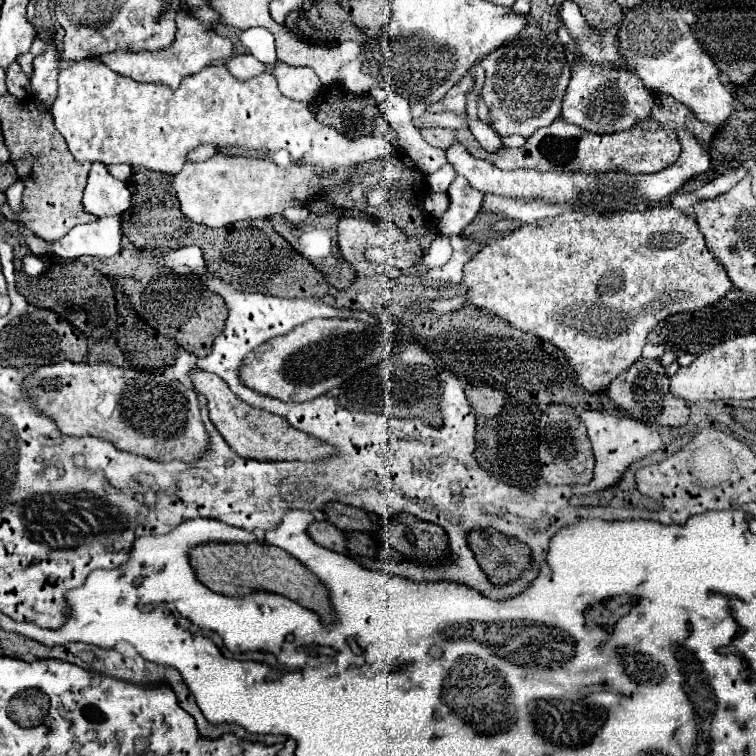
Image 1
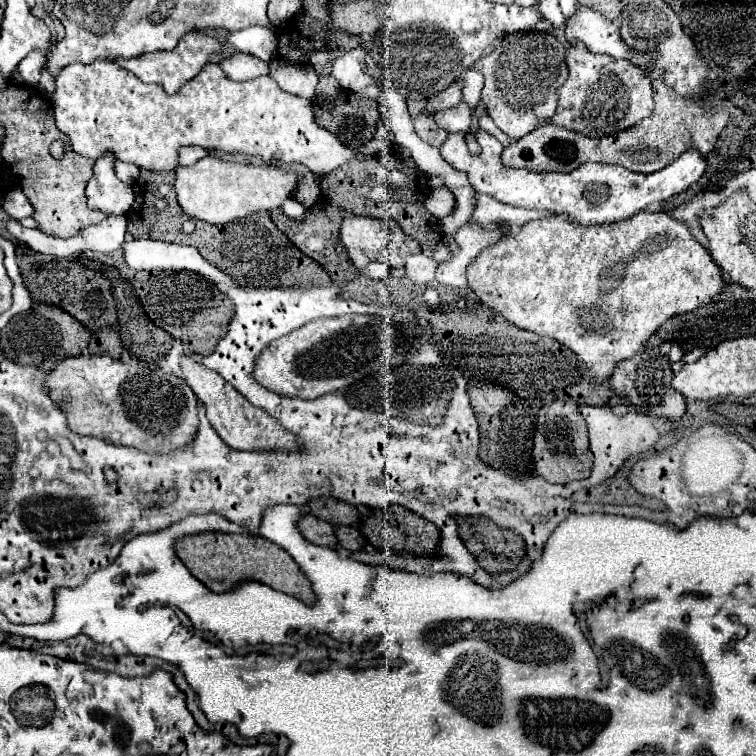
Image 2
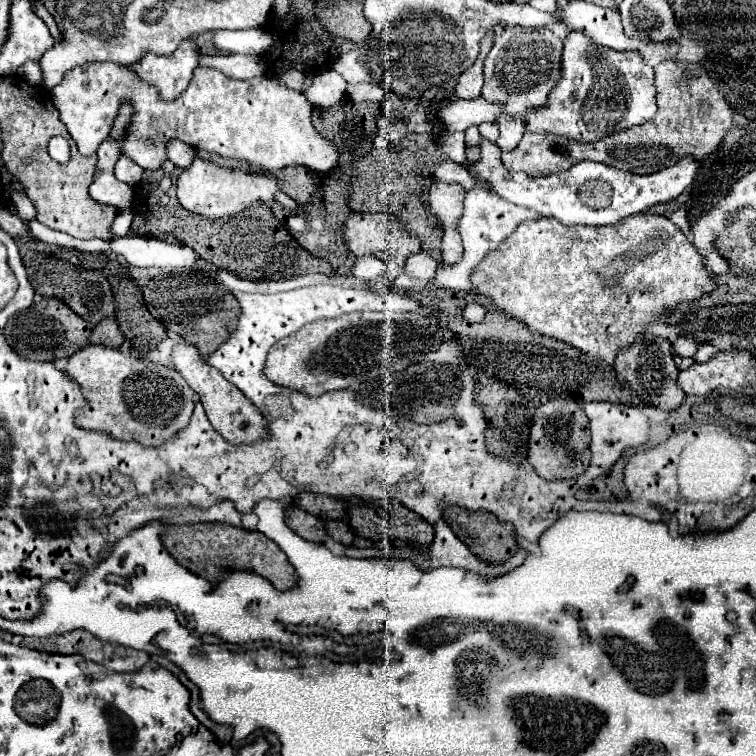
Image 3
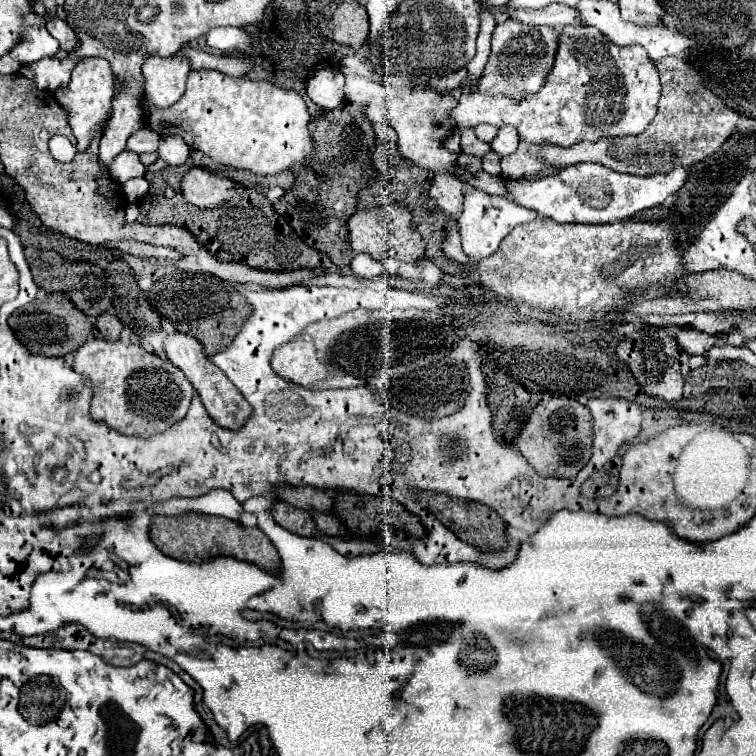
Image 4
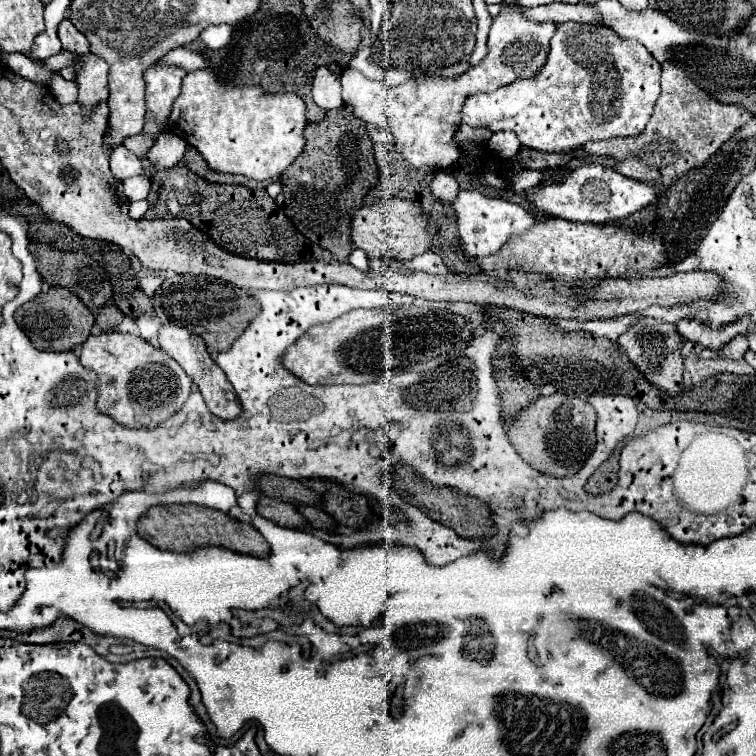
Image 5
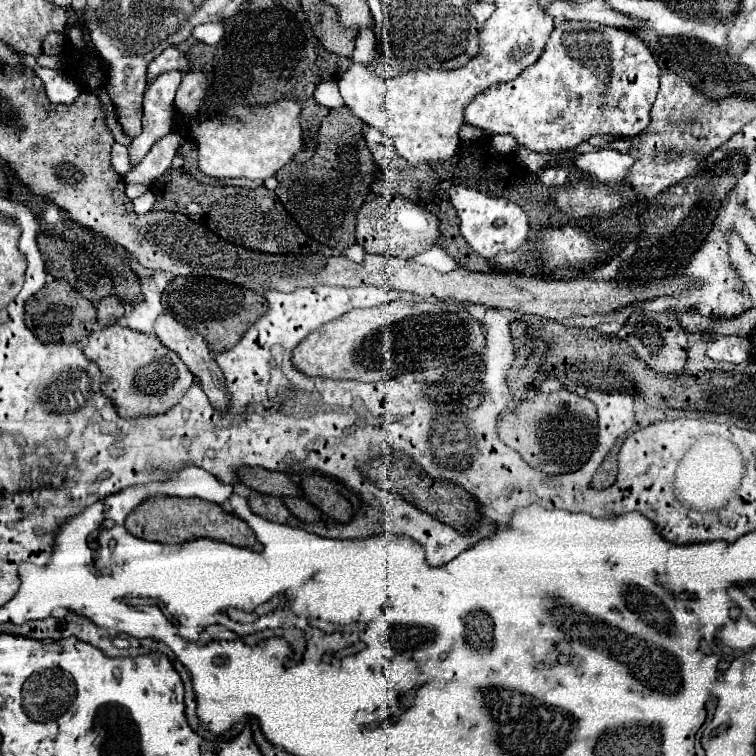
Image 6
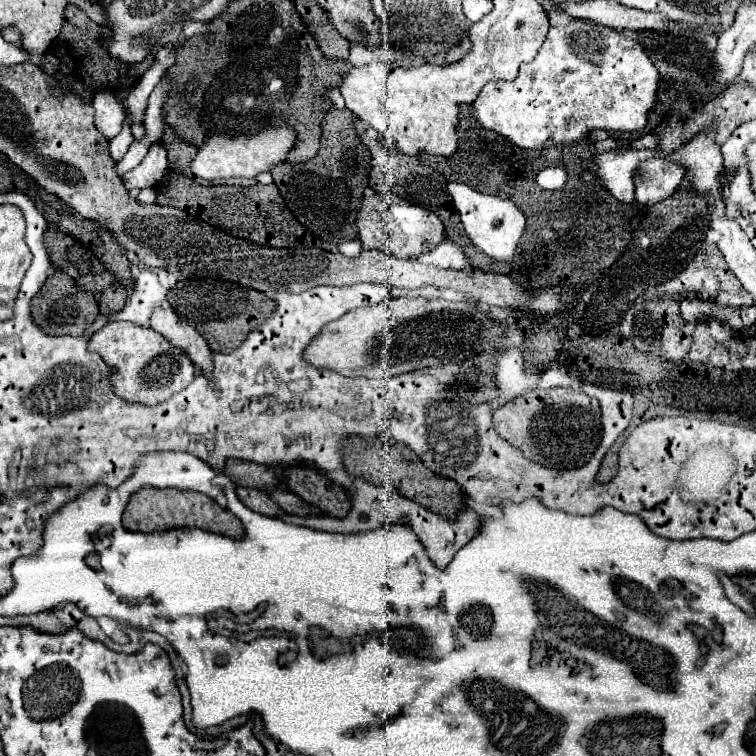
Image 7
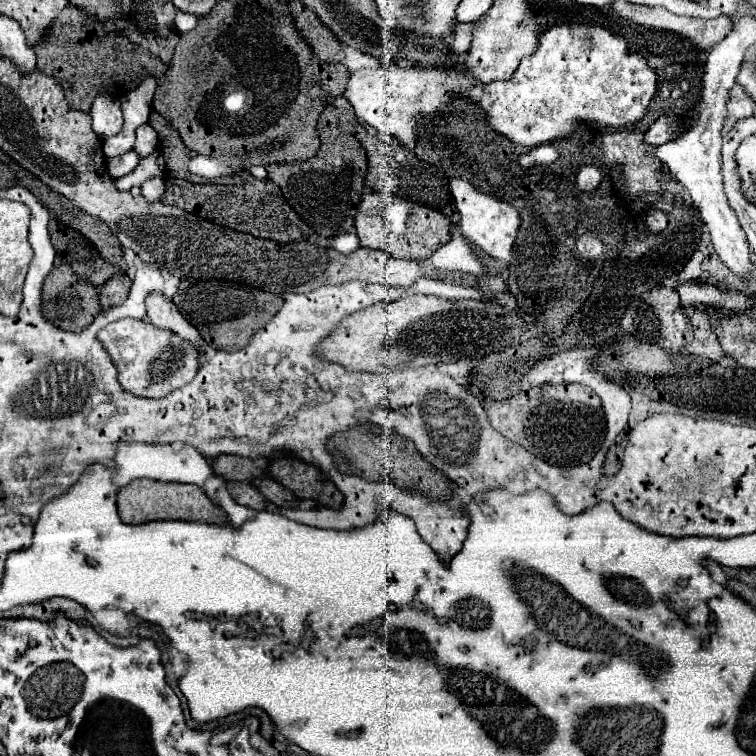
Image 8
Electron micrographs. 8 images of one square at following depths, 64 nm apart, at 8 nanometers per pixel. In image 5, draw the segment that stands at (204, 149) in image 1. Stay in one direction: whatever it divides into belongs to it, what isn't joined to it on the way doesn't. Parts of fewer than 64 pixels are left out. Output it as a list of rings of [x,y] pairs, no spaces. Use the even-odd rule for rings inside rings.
[[[162,132],[156,138],[156,144],[148,152],[148,160],[154,164],[154,168],[152,170],[144,170],[142,174],[146,178],[150,178],[150,174],[156,172],[156,170],[172,168],[172,166],[180,164],[182,158],[184,158],[184,152],[186,152],[186,142],[180,136],[170,134],[170,132]]]

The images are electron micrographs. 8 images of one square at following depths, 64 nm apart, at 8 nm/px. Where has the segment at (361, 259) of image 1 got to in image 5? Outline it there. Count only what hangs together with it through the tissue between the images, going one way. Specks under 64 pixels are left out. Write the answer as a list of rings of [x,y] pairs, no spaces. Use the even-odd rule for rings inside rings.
[[[388,198],[374,206],[362,206],[352,218],[352,242],[354,248],[360,248],[368,254],[368,258],[396,258],[396,260],[412,260],[418,254],[430,250],[432,234],[436,228],[428,222],[422,210],[408,200]]]

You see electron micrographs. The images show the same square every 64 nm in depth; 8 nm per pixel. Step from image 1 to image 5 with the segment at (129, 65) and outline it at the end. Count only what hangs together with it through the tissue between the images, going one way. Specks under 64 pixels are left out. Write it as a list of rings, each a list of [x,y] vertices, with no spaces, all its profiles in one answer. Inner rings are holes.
[[[152,64],[144,70],[146,80],[146,126],[144,132],[158,136],[166,128],[166,116],[172,110],[172,102],[180,96],[182,78],[186,70],[180,66]]]

